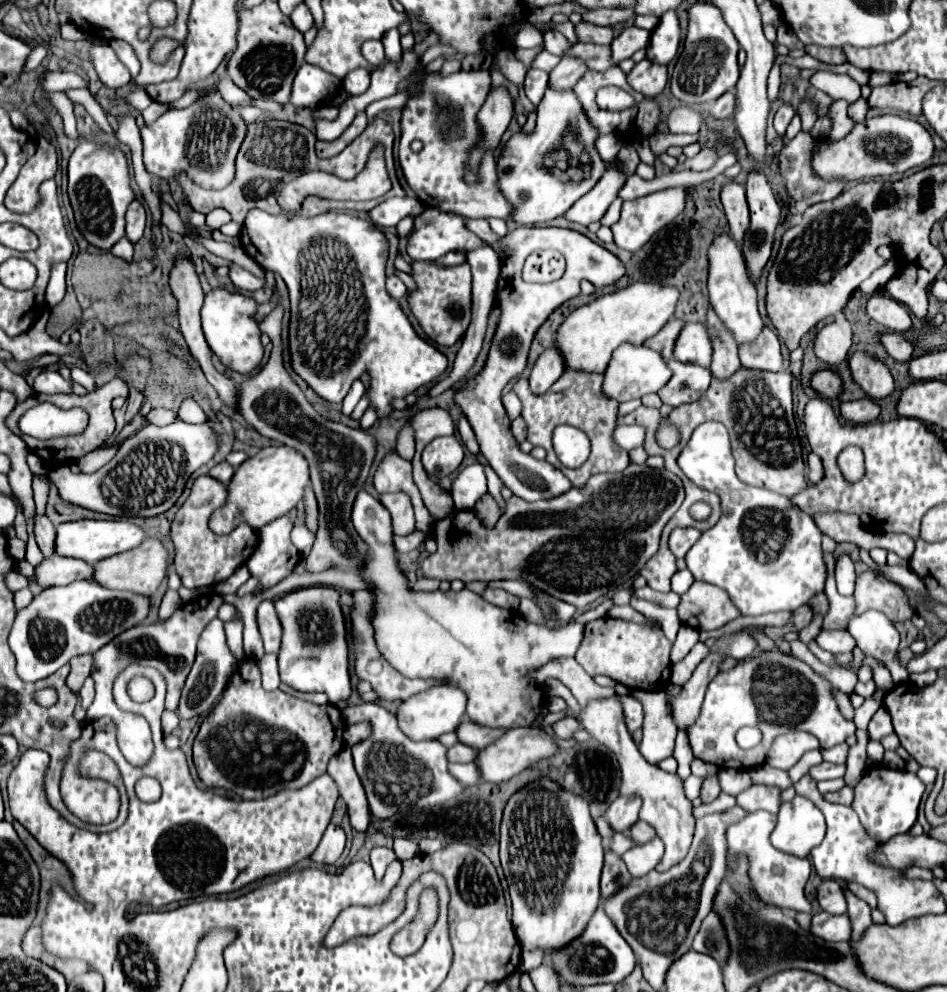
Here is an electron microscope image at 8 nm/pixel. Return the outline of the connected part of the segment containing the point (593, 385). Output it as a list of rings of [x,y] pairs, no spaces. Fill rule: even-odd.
[[[564,371],[564,375],[544,395],[530,395],[526,379],[518,379],[514,385],[514,391],[518,393],[518,397],[522,399],[522,405],[524,405],[522,417],[526,419],[526,425],[528,425],[528,441],[534,447],[544,447],[548,453],[546,461],[552,463],[556,469],[560,469],[572,481],[574,487],[584,487],[584,483],[594,473],[618,473],[630,465],[628,453],[622,451],[614,443],[618,403],[612,403],[612,399],[604,399],[604,395],[600,395],[602,379],[604,379],[602,375],[588,375],[582,371]],[[558,425],[578,427],[580,431],[584,431],[590,437],[592,453],[590,453],[590,459],[582,467],[568,469],[556,459],[556,453],[552,447],[552,433]]]

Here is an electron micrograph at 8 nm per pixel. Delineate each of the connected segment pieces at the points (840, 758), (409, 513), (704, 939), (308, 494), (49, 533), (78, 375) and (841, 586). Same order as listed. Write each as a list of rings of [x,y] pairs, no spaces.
[[[842,743],[828,751],[822,751],[822,757],[824,757],[824,761],[830,761],[830,763],[844,763],[848,757],[848,745]]]
[[[406,493],[380,495],[380,503],[390,511],[396,535],[406,535],[414,531],[414,511],[412,511],[410,497]]]
[[[714,911],[708,913],[708,917],[702,921],[692,949],[714,957],[718,963],[724,963],[724,959],[728,957],[728,941],[724,941],[724,927]]]
[[[310,485],[304,489],[304,509],[306,509],[304,523],[312,533],[316,533],[318,531],[318,505],[316,505],[316,497],[314,497],[314,491]]]
[[[34,515],[34,539],[44,553],[44,557],[54,555],[54,539],[56,539],[56,529],[52,521],[46,515]]]
[[[74,369],[74,371],[72,371],[72,379],[78,381],[78,383],[82,383],[88,391],[94,391],[94,389],[96,389],[96,381],[94,381],[84,369]]]
[[[842,553],[836,555],[836,583],[838,583],[838,593],[840,595],[852,595],[854,591],[854,563],[850,559],[850,555]]]

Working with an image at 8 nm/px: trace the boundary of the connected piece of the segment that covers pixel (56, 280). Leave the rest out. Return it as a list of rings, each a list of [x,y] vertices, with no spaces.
[[[58,263],[56,267],[52,267],[52,275],[50,275],[50,283],[46,289],[46,301],[48,305],[58,305],[64,299],[66,293],[66,263]]]

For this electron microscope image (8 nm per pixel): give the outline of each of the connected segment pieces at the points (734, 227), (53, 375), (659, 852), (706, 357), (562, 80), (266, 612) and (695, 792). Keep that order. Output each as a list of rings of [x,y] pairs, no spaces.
[[[730,181],[722,189],[722,205],[730,223],[730,233],[732,239],[742,245],[744,233],[750,227],[750,213],[748,213],[748,203],[746,203],[746,191],[742,185]]]
[[[40,371],[34,379],[34,389],[40,393],[72,393],[70,381],[62,379],[58,371]]]
[[[656,837],[644,845],[634,845],[630,851],[622,855],[622,861],[626,863],[632,877],[642,877],[658,865],[662,855],[664,855],[664,843]]]
[[[686,323],[674,345],[674,359],[682,363],[696,363],[700,367],[710,367],[712,345],[702,323]]]
[[[566,55],[560,59],[560,63],[550,71],[550,85],[556,89],[572,89],[574,83],[588,71],[586,63],[582,59],[576,59],[572,55]]]
[[[266,599],[258,605],[258,627],[264,641],[266,653],[276,653],[280,649],[280,637],[282,637],[282,623],[276,615],[274,601]]]
[[[691,774],[684,782],[684,791],[686,797],[692,801],[692,799],[699,798],[700,795],[700,789],[702,785],[702,778],[698,776],[694,776]]]

